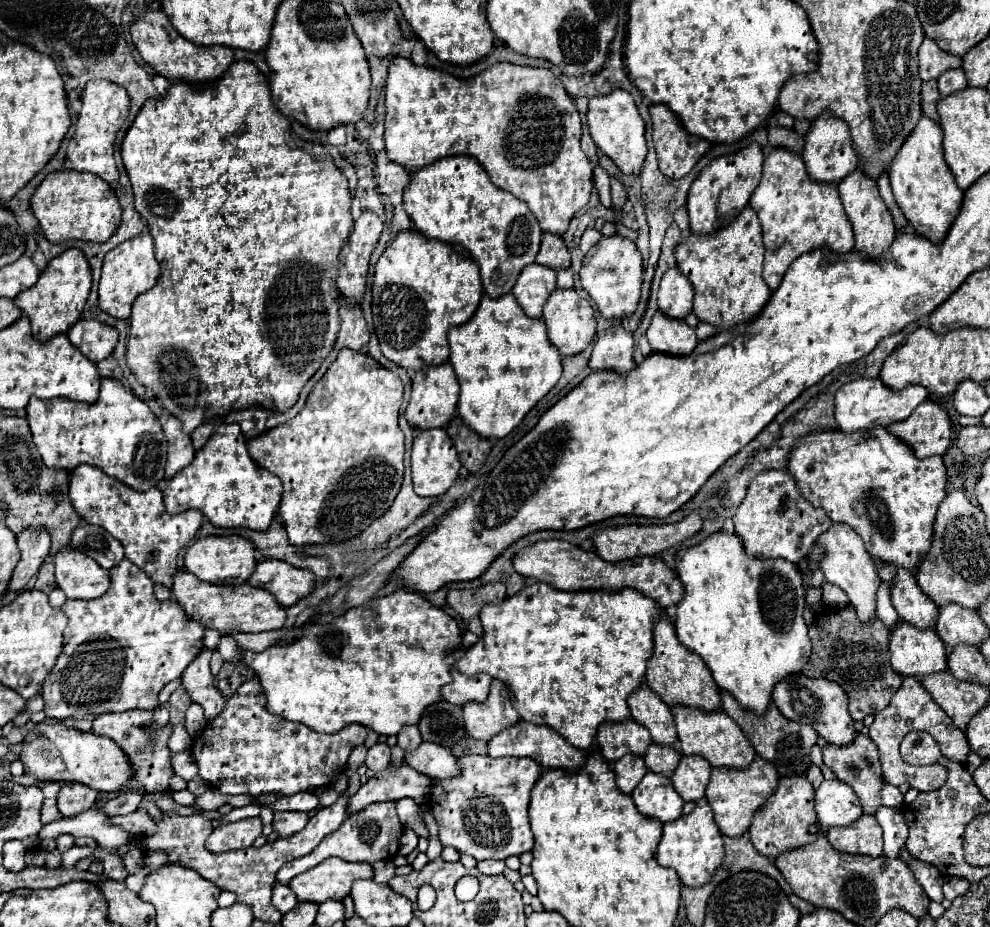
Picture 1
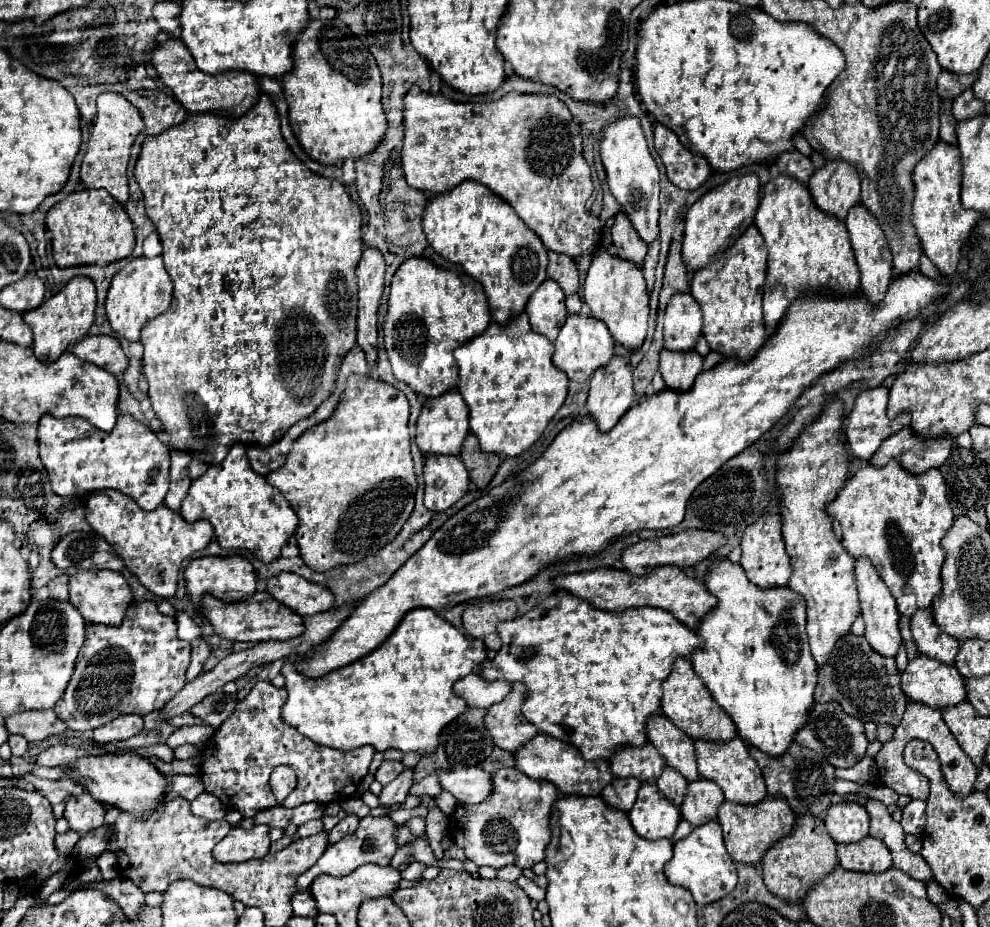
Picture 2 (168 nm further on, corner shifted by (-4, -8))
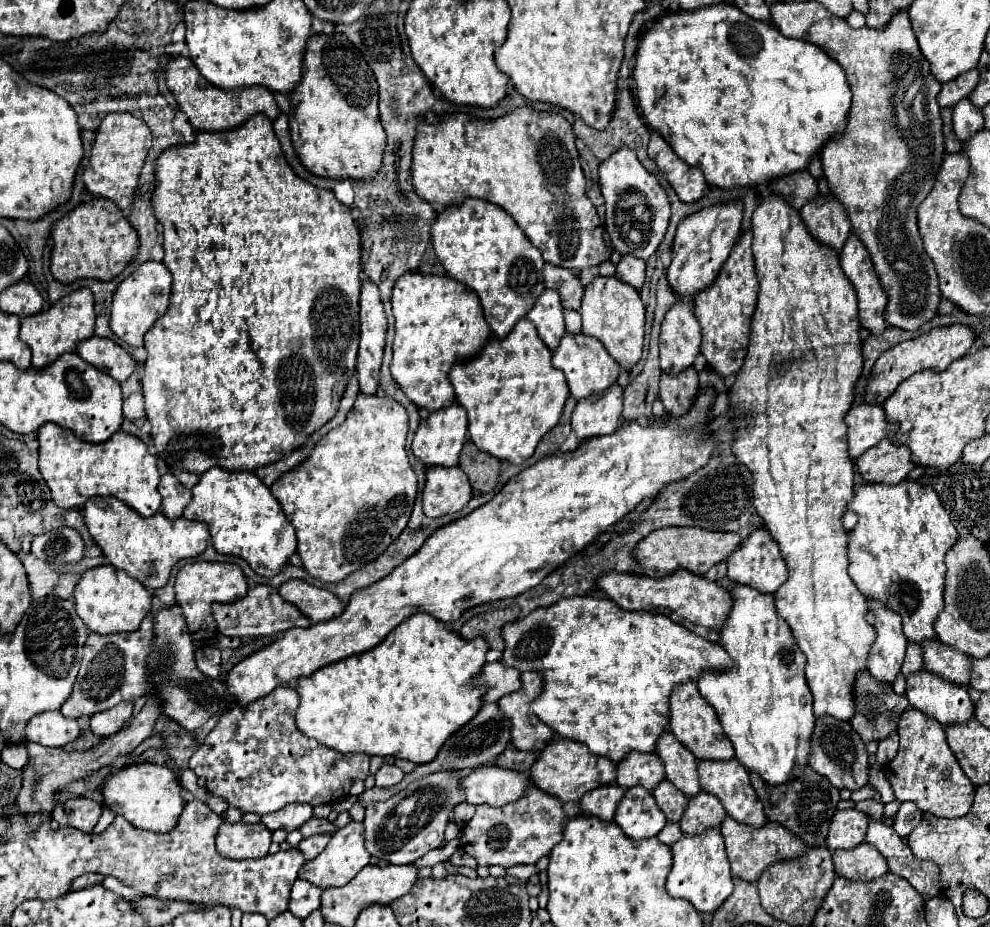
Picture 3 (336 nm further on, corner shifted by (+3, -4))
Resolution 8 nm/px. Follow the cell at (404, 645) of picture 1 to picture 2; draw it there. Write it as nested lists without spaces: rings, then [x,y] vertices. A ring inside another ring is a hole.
[[[416,608],[404,616],[402,624],[398,624],[388,640],[374,652],[318,680],[300,674],[296,670],[296,662],[284,662],[280,674],[286,678],[288,700],[282,708],[282,718],[312,742],[344,752],[368,744],[378,752],[396,748],[422,756],[432,754],[436,752],[440,732],[446,728],[446,724],[462,716],[468,708],[466,700],[456,696],[452,686],[460,678],[474,672],[474,668],[480,666],[484,660],[486,646],[482,640],[462,634],[450,622],[436,616],[428,608]]]

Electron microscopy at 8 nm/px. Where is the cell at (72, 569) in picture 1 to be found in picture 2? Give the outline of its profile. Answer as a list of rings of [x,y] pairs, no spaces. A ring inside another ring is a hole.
[[[84,570],[70,576],[70,602],[80,610],[80,614],[90,624],[120,626],[124,612],[134,602],[134,594],[120,572],[114,570]]]

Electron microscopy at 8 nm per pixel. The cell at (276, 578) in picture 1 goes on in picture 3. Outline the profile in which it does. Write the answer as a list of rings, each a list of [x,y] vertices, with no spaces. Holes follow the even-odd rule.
[[[287,580],[283,582],[277,592],[291,604],[295,604],[303,616],[307,616],[313,624],[329,620],[331,616],[337,616],[343,612],[341,600],[333,596],[333,592],[311,586],[303,580]]]

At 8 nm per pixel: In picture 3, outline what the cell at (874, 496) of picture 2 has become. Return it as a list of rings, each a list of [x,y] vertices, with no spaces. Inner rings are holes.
[[[903,480],[897,486],[881,482],[857,486],[847,510],[857,514],[857,524],[849,532],[847,556],[849,576],[865,596],[873,596],[903,618],[903,632],[909,640],[935,638],[933,620],[943,608],[945,552],[957,540],[937,492],[917,480]]]

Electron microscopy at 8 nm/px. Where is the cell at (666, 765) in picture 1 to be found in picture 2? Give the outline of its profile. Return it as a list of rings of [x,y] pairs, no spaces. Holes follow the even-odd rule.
[[[664,768],[662,776],[656,780],[656,786],[660,788],[660,792],[670,802],[674,802],[676,806],[680,806],[682,800],[684,800],[684,792],[688,788],[688,782],[686,782],[686,778],[680,772],[676,772],[672,768]]]

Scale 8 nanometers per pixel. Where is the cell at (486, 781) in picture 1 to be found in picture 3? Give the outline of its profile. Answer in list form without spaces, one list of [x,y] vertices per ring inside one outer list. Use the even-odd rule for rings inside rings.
[[[529,784],[525,794],[501,808],[489,804],[477,806],[475,816],[461,830],[461,848],[481,866],[499,864],[503,868],[513,864],[535,864],[547,856],[555,844],[561,842],[561,822],[565,820],[561,800]]]

